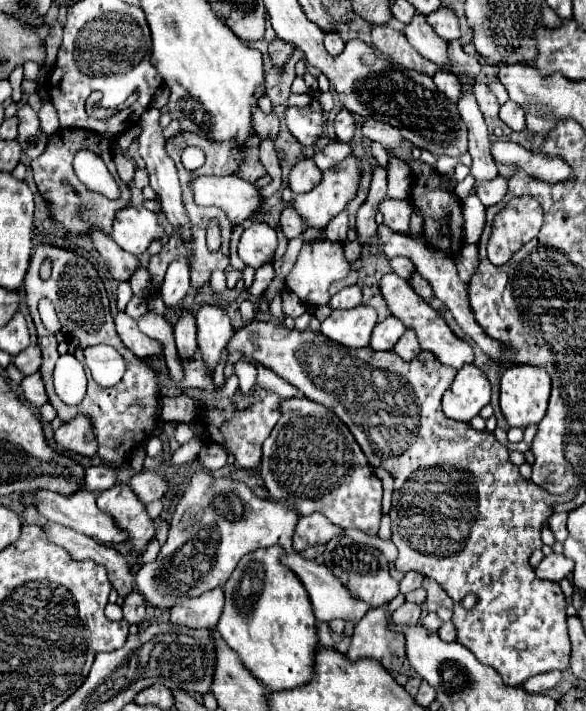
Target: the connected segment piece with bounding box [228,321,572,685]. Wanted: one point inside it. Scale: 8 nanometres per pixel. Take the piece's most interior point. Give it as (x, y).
(461, 513)

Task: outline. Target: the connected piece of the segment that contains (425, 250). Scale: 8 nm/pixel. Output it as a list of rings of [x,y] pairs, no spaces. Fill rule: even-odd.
[[[380,225],[378,237],[380,237],[380,243],[382,243],[384,255],[386,255],[388,259],[392,259],[392,257],[396,257],[396,255],[408,257],[408,259],[414,263],[416,271],[432,285],[434,295],[436,295],[440,301],[444,301],[444,305],[450,309],[450,313],[454,315],[454,319],[458,321],[458,325],[464,329],[464,333],[466,333],[472,341],[476,341],[476,345],[478,345],[486,355],[490,355],[494,361],[500,361],[500,355],[504,353],[504,347],[502,347],[500,343],[496,343],[494,339],[490,339],[490,337],[482,331],[482,327],[476,323],[474,313],[470,311],[468,293],[466,293],[466,283],[460,281],[458,271],[456,271],[456,265],[454,265],[454,259],[452,259],[450,255],[442,255],[442,251],[430,251],[430,247],[426,247],[426,243],[422,243],[422,241],[418,241],[418,239],[412,239],[412,237],[406,237],[406,235],[400,235],[400,233],[394,233],[394,231],[390,231],[386,225]]]

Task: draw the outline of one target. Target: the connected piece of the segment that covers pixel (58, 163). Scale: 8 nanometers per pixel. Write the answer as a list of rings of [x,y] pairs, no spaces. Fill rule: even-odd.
[[[58,129],[50,139],[48,139],[48,145],[46,145],[46,151],[36,157],[32,161],[32,173],[34,173],[34,181],[36,181],[36,187],[40,191],[40,195],[46,199],[48,203],[48,209],[50,209],[50,217],[60,223],[60,227],[70,233],[70,235],[90,235],[92,229],[100,229],[104,231],[106,235],[110,235],[112,231],[112,221],[114,221],[114,215],[118,209],[122,207],[128,207],[130,205],[130,189],[118,179],[116,175],[116,165],[114,165],[114,153],[112,153],[112,147],[114,147],[114,141],[110,135],[98,135],[96,131],[86,131],[86,129]],[[82,149],[88,149],[88,151],[94,151],[96,155],[100,155],[106,163],[106,167],[110,169],[110,173],[116,175],[116,183],[120,185],[120,199],[118,201],[110,201],[106,199],[104,195],[98,195],[96,191],[90,191],[84,183],[80,183],[80,179],[76,177],[74,169],[72,169],[72,159],[78,151]],[[80,203],[90,203],[92,205],[92,217],[90,221],[84,221],[82,217],[76,215],[76,209]]]

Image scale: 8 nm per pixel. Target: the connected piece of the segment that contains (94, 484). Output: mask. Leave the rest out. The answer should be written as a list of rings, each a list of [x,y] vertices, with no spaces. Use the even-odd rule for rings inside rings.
[[[110,463],[92,465],[86,469],[86,479],[84,479],[86,489],[88,491],[104,491],[116,483],[116,475],[118,475],[118,471],[114,471],[114,467],[110,467]]]

